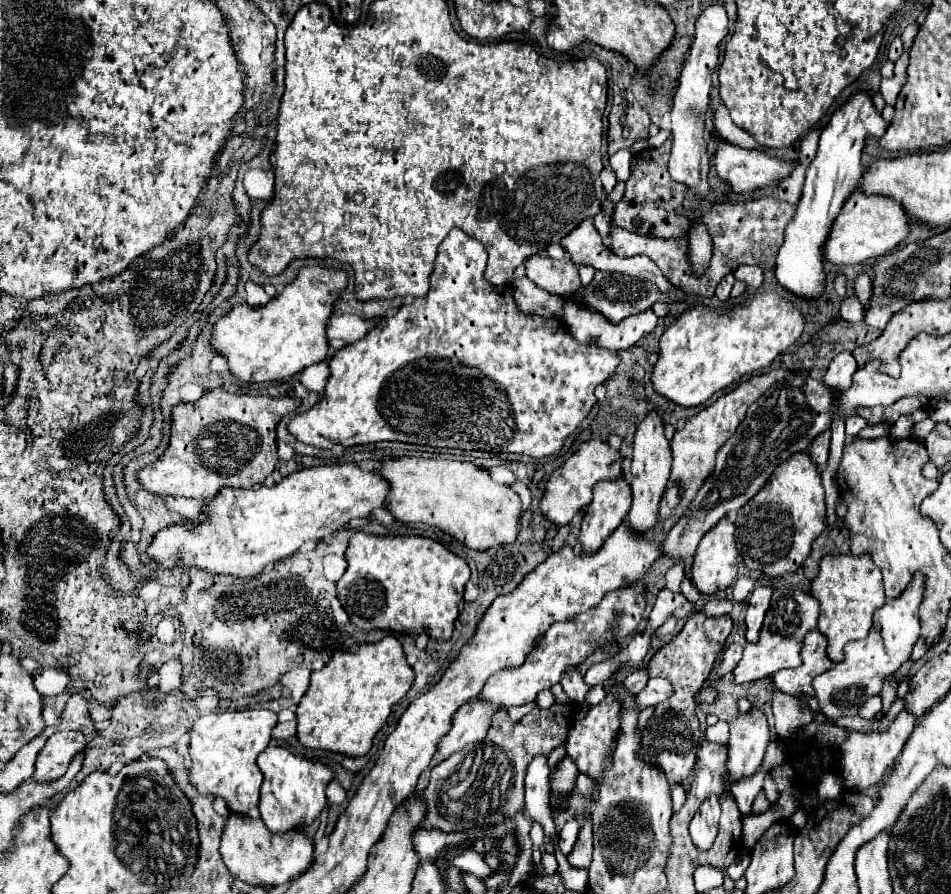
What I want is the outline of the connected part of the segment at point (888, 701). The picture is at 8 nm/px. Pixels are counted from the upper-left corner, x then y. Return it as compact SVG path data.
M895 672L895 674L891 674L891 676L885 678L881 694L879 694L881 700L883 700L883 714L887 714L887 710L891 708L891 704L897 700L897 686L905 678L907 678L907 674L903 674L903 672Z

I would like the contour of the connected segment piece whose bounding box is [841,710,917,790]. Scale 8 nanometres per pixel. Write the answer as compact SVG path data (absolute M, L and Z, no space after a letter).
M903 710L887 732L873 732L873 734L851 732L851 736L841 744L841 770L843 770L843 776L845 776L845 788L849 788L849 790L853 790L853 788L855 790L865 790L871 784L877 784L881 780L883 772L901 754L903 744L907 742L909 734L915 728L915 722L917 722L917 716Z

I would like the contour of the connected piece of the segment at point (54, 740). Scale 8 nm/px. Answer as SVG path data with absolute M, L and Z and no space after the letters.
M55 732L37 756L37 770L33 780L49 782L61 778L67 772L71 758L85 748L87 738L81 732Z

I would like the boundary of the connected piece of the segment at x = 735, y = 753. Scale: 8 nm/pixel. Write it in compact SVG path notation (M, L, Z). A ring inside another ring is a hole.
M753 708L753 714L739 714L729 722L729 726L729 776L733 780L753 776L761 770L771 738L765 714L759 708Z

